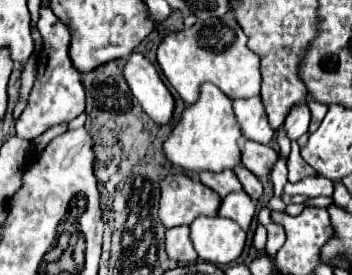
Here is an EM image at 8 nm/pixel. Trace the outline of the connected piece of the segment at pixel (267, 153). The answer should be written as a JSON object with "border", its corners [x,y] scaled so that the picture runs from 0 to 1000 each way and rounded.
{"border":[[[699,509],[688,545],[688,596],[722,625],[733,647],[750,647],[773,625],[778,596],[790,582],[790,553],[756,524],[733,524],[716,509]]]}

